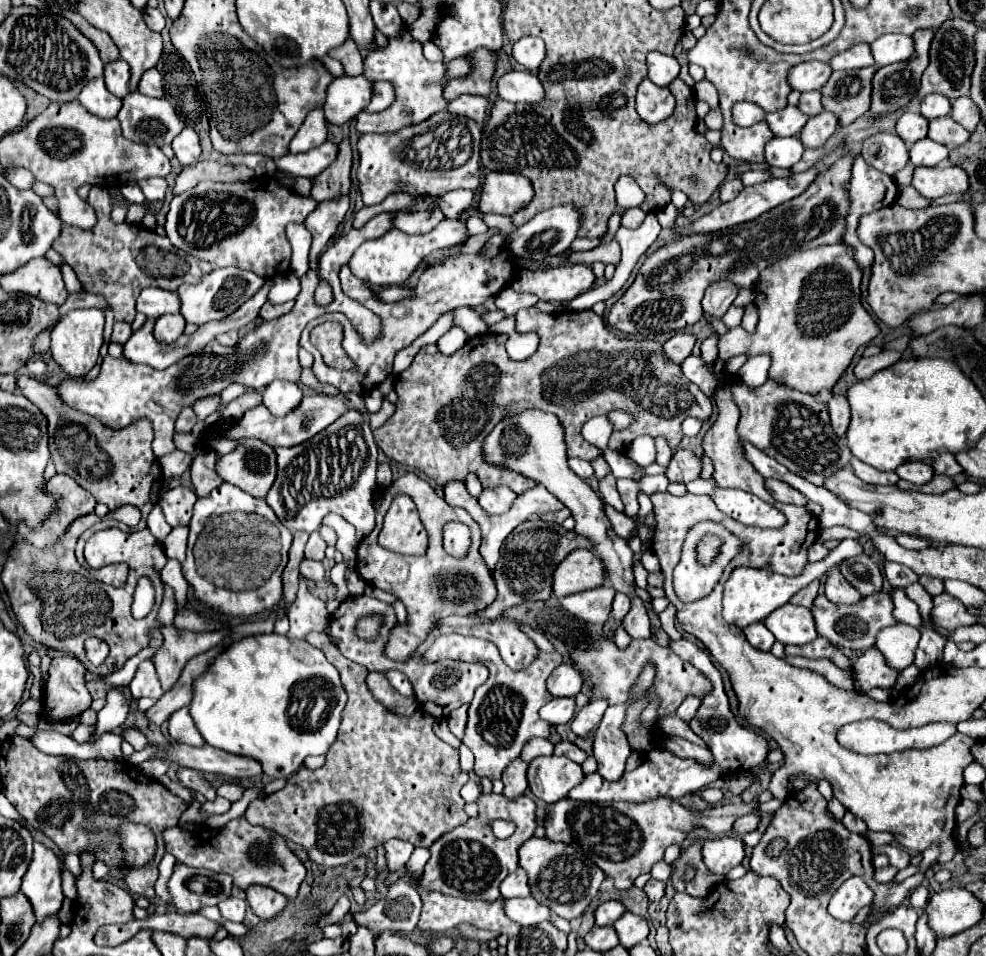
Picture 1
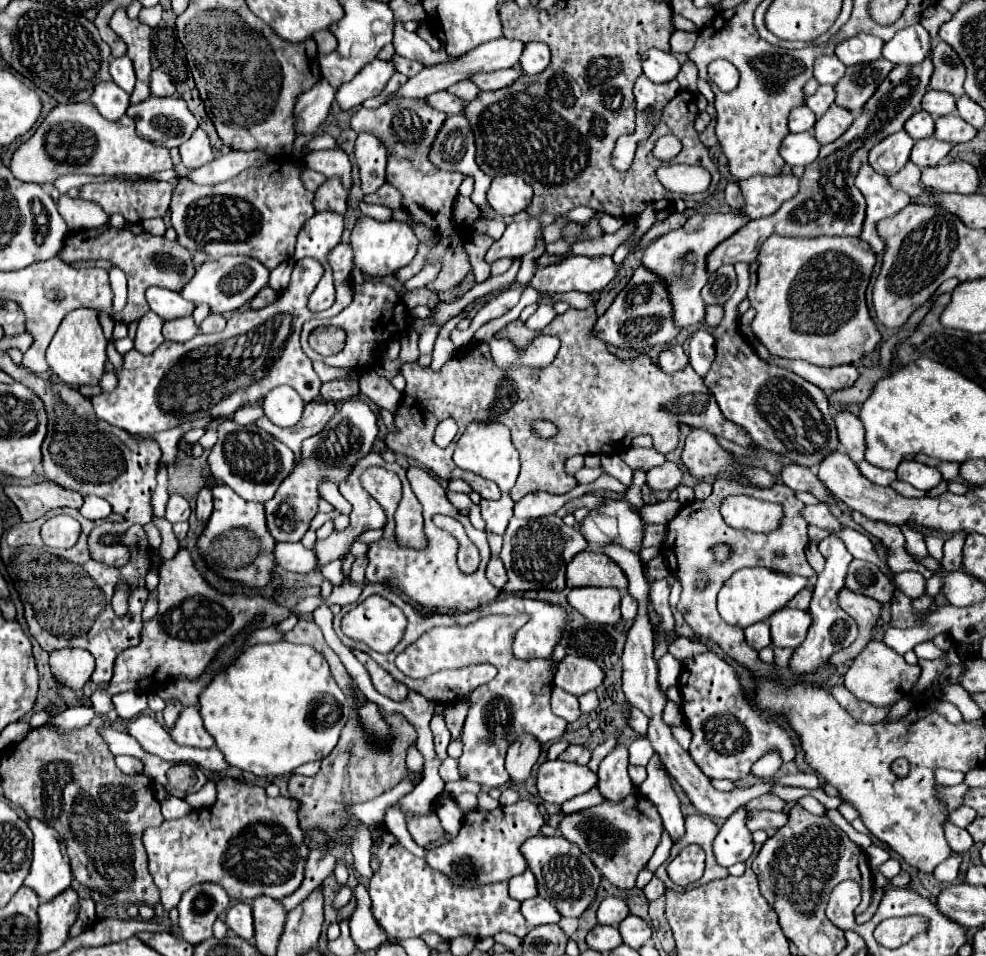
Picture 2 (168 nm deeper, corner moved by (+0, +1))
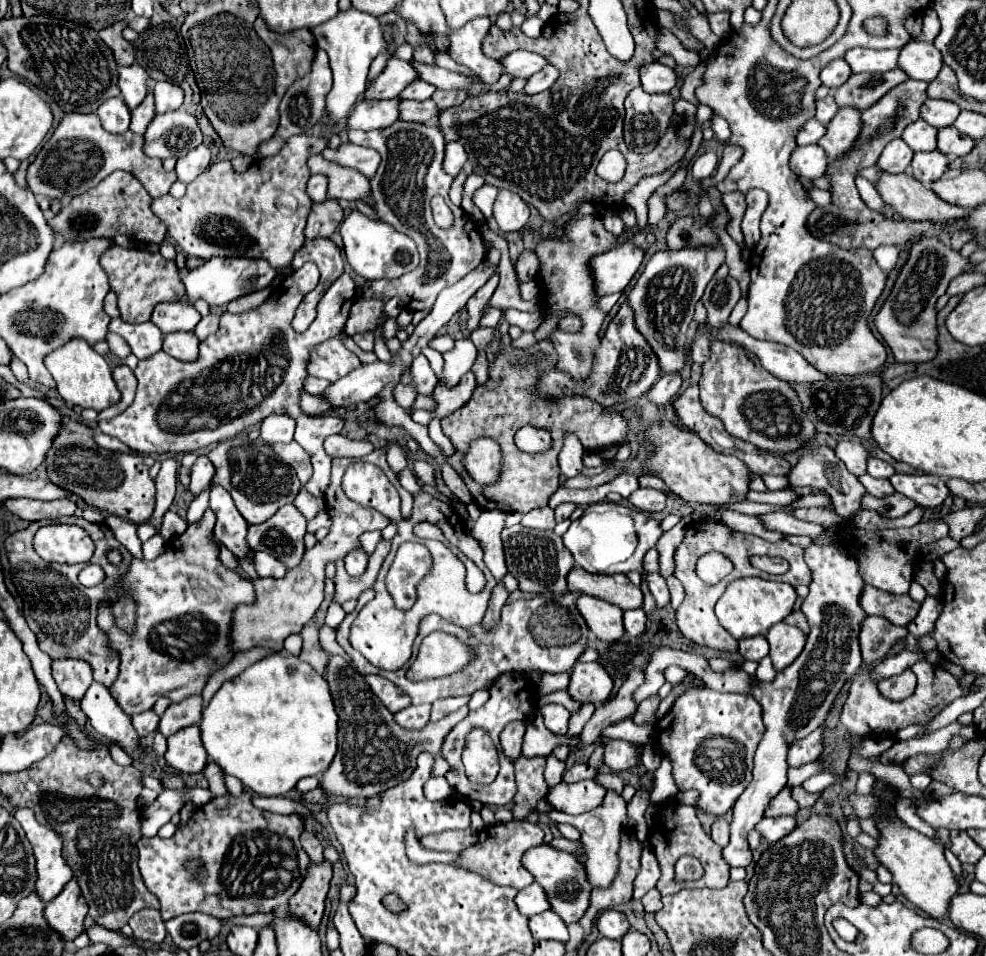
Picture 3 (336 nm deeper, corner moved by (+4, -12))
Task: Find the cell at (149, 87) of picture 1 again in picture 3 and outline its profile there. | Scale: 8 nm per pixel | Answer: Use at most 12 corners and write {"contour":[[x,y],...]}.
{"contour":[[158,81],[154,87],[156,113],[182,107],[178,85]]}

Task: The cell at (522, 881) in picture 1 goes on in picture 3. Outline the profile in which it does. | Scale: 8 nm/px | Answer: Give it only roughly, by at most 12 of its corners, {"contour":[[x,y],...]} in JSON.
{"contour":[[538,883],[518,891],[514,903],[526,917],[548,909]]}

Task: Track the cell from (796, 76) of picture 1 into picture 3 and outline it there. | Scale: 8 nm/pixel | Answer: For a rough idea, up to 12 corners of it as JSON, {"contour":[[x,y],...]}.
{"contour":[[844,59],[828,63],[820,81],[828,89],[838,89],[850,77]]}

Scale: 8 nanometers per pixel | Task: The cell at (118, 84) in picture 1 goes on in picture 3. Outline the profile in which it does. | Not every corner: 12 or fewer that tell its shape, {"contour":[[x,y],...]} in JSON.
{"contour":[[136,63],[118,67],[118,87],[130,109],[148,93],[146,71]]}

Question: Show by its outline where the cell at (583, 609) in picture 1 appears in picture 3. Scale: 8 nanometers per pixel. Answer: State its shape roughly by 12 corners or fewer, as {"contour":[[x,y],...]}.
{"contour":[[580,595],[576,607],[600,641],[624,633],[622,609]]}

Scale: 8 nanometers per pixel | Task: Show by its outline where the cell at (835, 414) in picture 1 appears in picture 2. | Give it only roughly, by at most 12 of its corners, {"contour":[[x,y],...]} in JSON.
{"contour":[[850,412],[836,416],[838,440],[860,464],[866,452],[862,422]]}

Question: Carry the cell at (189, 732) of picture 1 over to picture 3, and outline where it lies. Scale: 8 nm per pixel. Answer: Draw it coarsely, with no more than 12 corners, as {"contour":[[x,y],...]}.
{"contour":[[198,725],[168,737],[166,763],[178,773],[200,773],[208,753]]}

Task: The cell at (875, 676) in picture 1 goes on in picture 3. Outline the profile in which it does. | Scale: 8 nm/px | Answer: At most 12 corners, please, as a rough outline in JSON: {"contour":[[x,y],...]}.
{"contour":[[866,667],[850,683],[844,727],[864,737],[930,721],[966,695],[946,669],[911,669],[914,695],[890,701]]}

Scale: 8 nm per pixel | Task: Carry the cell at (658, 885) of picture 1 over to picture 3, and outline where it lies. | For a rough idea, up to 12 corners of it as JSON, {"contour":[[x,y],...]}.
{"contour":[[656,889],[642,897],[646,913],[656,913],[662,907],[662,897]]}

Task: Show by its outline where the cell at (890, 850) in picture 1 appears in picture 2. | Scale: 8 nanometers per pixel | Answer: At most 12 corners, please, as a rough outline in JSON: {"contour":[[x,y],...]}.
{"contour":[[886,860],[878,870],[890,880],[900,874],[900,862]]}

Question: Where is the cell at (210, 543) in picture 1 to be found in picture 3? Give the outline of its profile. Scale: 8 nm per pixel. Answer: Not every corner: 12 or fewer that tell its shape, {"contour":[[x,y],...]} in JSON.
{"contour":[[212,487],[214,537],[236,559],[250,557],[248,523],[222,487]]}

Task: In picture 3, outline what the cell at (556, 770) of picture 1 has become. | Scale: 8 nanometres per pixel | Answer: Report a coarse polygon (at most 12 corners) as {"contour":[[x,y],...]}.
{"contour":[[596,781],[558,783],[546,801],[570,815],[602,803],[606,789]]}

